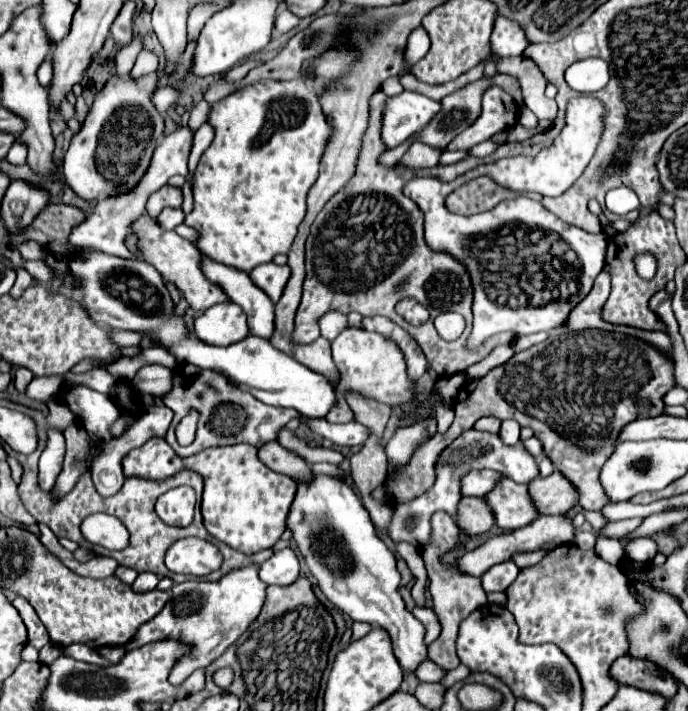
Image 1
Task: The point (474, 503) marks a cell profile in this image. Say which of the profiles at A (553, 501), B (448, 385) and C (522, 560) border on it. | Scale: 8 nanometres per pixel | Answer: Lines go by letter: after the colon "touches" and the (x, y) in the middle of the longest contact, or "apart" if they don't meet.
A: apart
B: apart
C: apart

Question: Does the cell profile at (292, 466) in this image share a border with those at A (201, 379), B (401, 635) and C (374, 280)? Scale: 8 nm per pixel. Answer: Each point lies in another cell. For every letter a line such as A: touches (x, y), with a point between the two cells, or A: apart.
A: touches (267, 443)
B: touches (308, 482)
C: apart

